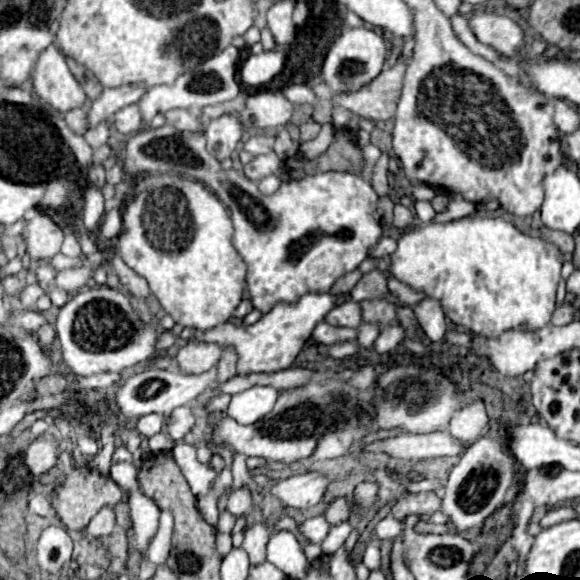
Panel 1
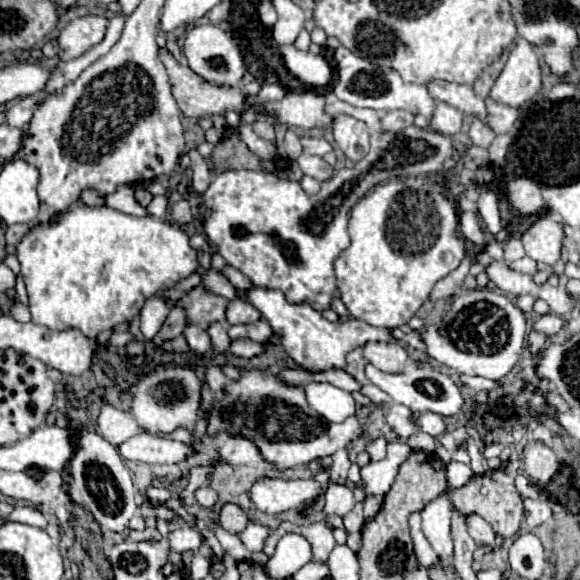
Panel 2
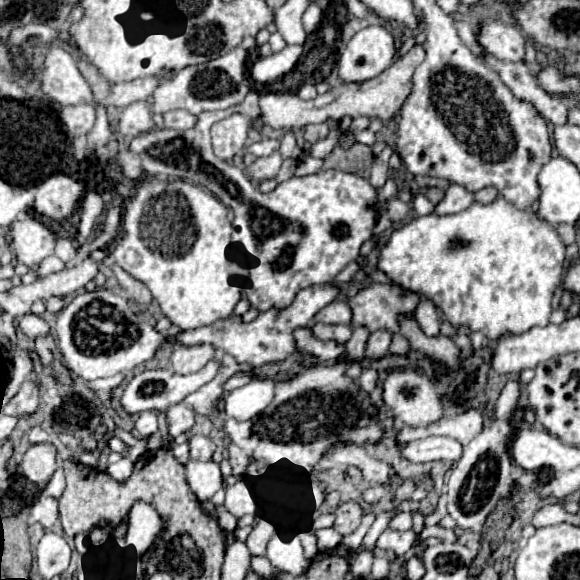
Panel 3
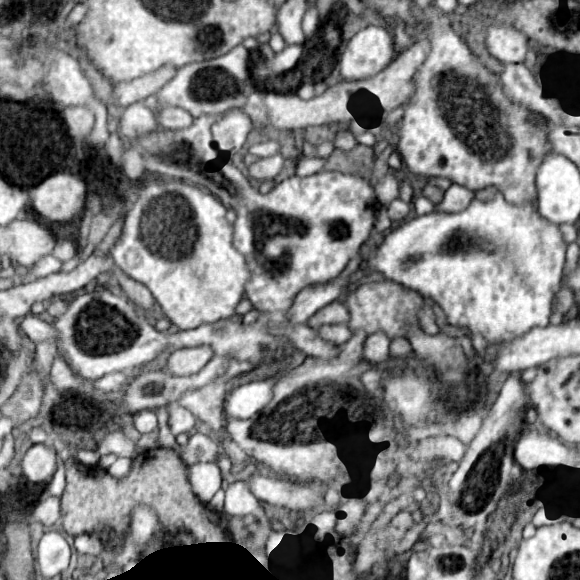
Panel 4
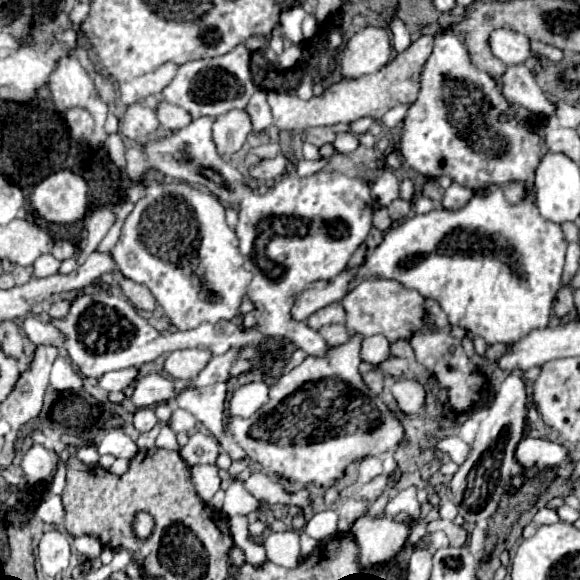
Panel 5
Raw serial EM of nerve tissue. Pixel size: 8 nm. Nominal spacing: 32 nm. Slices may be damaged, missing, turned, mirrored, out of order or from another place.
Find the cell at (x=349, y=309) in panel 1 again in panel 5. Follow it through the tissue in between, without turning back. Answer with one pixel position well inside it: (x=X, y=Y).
(x=333, y=314)

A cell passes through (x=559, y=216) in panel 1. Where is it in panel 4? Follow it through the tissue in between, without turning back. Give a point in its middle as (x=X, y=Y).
(x=562, y=195)

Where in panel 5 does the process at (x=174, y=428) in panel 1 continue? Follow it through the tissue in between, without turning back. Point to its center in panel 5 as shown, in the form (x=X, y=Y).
(x=181, y=422)

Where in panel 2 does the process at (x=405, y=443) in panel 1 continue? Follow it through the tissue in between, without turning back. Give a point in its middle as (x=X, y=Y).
(x=144, y=448)

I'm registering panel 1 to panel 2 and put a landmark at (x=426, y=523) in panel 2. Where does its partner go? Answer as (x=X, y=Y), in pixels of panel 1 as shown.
(x=155, y=522)

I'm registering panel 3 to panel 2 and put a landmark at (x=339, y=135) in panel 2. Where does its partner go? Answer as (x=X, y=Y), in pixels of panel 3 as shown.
(x=240, y=135)

